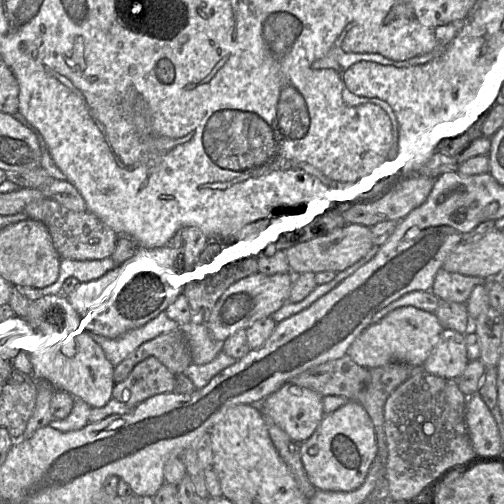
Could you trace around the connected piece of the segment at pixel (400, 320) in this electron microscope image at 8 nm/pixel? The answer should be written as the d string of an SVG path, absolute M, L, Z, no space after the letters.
M413 306L399 307L378 323L370 324L347 349L346 355L367 369L382 367L392 362L403 362L421 368L442 331L434 313Z

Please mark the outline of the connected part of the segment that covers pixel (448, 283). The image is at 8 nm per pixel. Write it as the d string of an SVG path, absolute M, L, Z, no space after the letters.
M440 268L436 273L431 292L439 301L465 304L473 288L489 279L448 272Z

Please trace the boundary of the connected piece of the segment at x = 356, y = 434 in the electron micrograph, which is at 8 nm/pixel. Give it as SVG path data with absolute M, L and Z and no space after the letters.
M356 400L347 401L330 414L326 414L314 433L299 444L301 462L310 483L323 491L352 491L360 487L377 453L375 431L365 409Z

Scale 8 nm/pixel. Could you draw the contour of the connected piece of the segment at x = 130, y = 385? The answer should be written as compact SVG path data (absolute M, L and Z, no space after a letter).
M148 357L124 381L114 385L112 397L127 406L136 406L155 395L173 392L175 379L157 358Z

